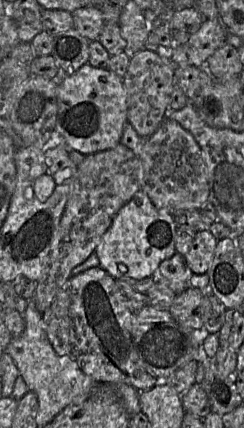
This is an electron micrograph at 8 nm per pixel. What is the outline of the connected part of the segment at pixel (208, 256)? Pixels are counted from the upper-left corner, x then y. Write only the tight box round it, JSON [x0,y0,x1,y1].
[184,230,218,274]

